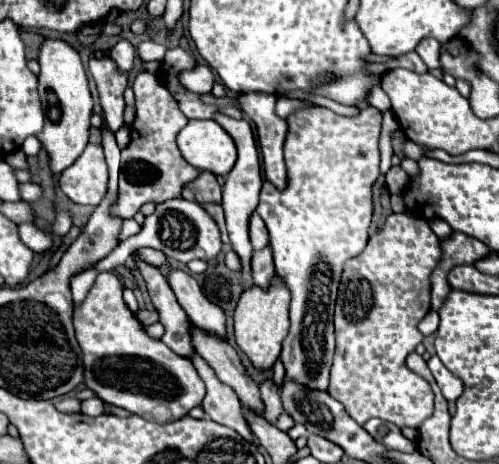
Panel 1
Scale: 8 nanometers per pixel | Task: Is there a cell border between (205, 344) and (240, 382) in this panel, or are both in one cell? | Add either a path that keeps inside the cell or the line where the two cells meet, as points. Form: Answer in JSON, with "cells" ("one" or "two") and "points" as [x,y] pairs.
{"cells":"one","points":[[226,361]]}

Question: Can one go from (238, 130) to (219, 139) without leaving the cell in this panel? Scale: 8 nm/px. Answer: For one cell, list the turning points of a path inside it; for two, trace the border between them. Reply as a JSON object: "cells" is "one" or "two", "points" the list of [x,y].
{"cells":"two","points":[[214,120],[228,132],[228,135],[232,137],[237,147],[237,161],[234,163],[230,173],[225,176]]}

